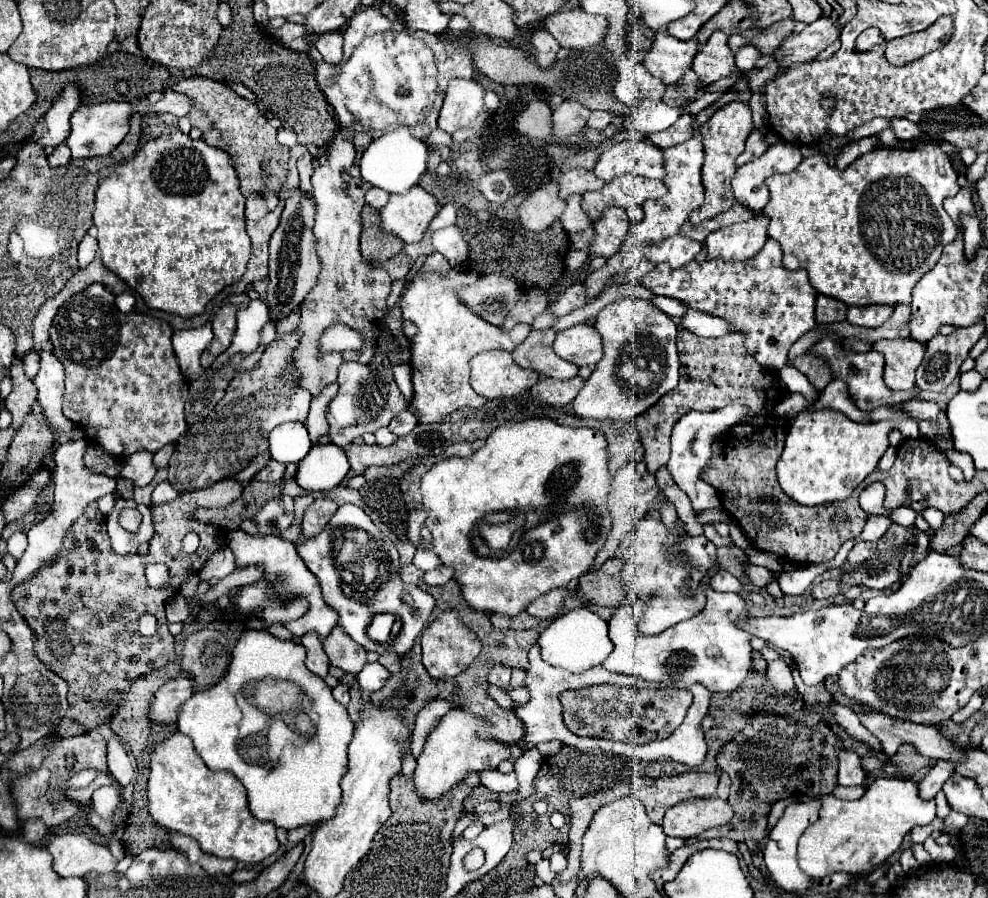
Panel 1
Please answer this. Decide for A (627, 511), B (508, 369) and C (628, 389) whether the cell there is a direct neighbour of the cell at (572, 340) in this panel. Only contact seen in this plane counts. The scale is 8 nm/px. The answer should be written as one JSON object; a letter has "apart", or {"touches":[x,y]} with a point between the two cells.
{"A":"apart","B":"apart","C":{"touches":[601,344]}}

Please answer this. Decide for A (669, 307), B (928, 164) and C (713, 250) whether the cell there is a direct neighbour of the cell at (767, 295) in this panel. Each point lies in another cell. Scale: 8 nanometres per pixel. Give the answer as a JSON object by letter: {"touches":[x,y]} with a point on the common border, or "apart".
{"A":{"touches":[674,299]},"B":{"touches":[793,269]},"C":{"touches":[739,260]}}

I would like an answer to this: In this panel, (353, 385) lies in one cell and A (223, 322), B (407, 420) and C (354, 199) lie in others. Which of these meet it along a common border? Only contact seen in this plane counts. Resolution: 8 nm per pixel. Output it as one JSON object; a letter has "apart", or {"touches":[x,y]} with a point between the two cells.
{"A":"apart","B":{"touches":[396,415]},"C":{"touches":[347,361]}}

